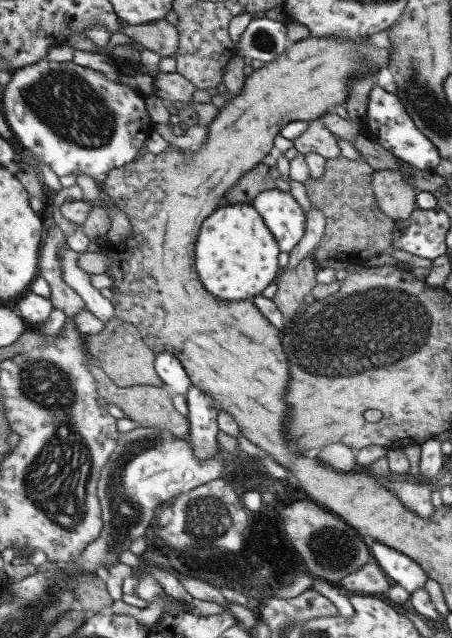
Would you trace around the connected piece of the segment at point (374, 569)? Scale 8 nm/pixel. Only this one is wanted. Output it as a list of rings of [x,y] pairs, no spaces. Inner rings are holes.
[[[369,559],[360,568],[336,582],[344,594],[379,596],[386,594],[390,587],[390,580],[380,570],[374,560]]]

